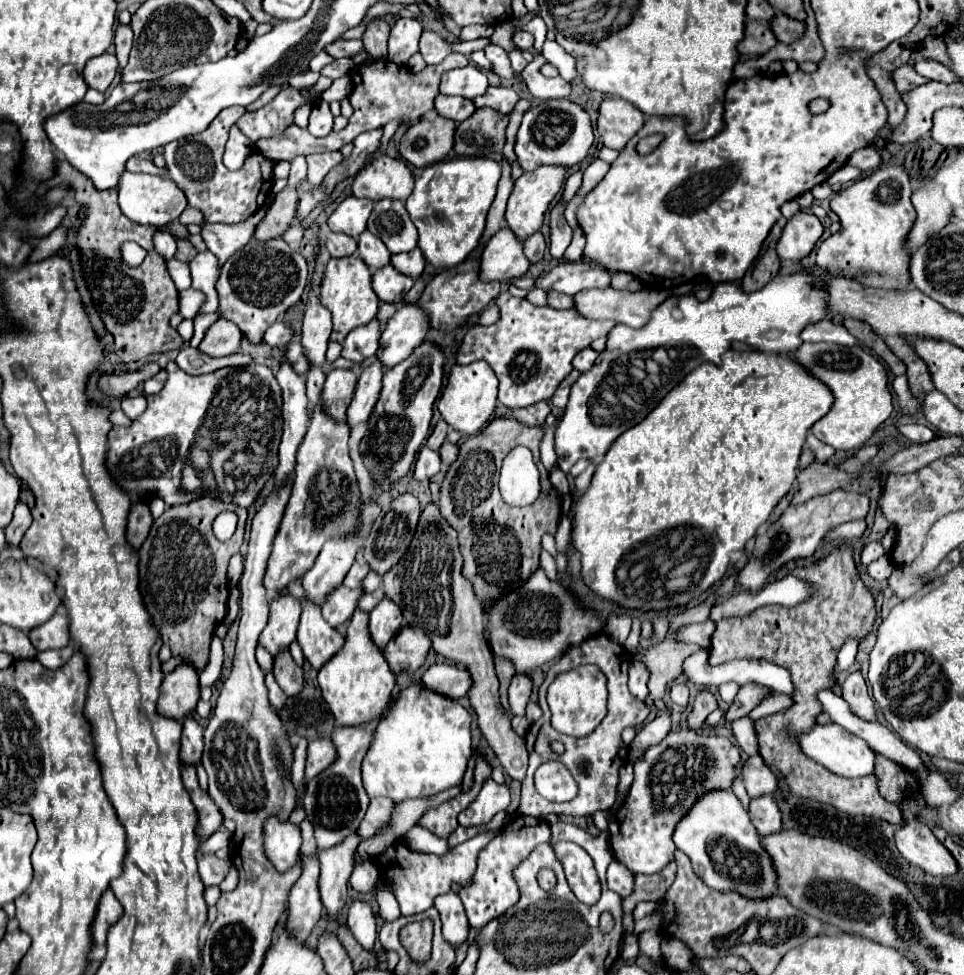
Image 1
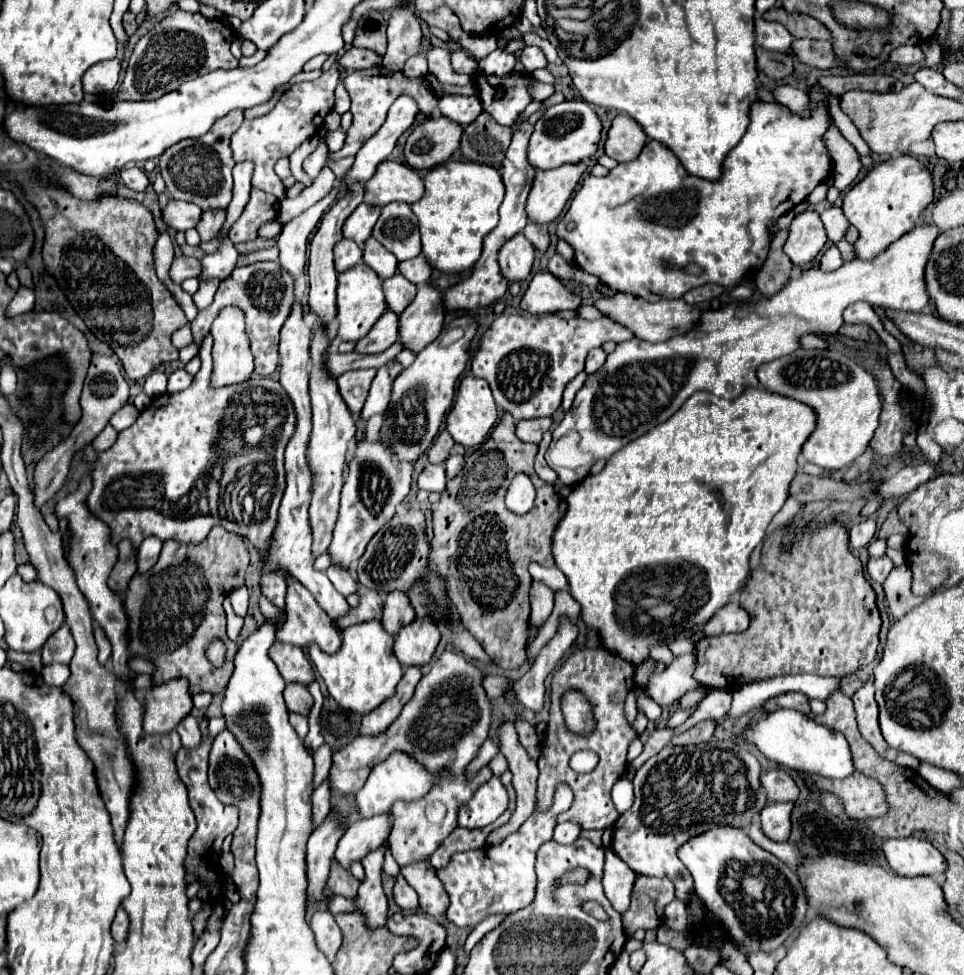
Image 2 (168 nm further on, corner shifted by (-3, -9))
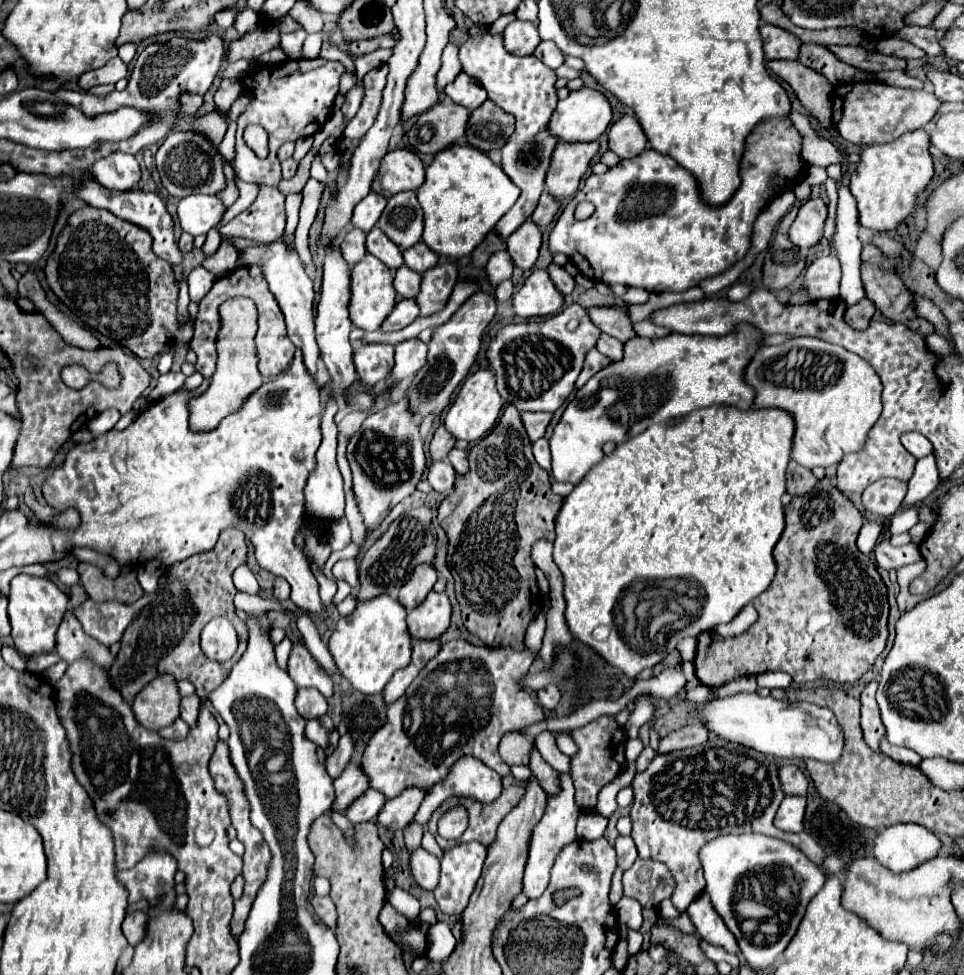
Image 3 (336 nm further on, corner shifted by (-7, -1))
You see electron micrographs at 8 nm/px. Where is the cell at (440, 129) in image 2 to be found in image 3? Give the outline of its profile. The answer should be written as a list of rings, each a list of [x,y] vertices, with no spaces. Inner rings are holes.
[[[435,103],[421,113],[417,123],[409,129],[409,143],[419,153],[439,153],[465,133],[467,119],[469,109],[463,105]]]

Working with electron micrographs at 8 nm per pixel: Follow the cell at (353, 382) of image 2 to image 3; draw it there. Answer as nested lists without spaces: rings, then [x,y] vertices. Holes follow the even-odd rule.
[[[387,343],[355,345],[353,359],[355,359],[355,369],[357,369],[357,375],[361,377],[361,381],[367,387],[373,387],[375,383],[383,381],[391,371],[393,355],[395,355],[395,347],[387,345]]]

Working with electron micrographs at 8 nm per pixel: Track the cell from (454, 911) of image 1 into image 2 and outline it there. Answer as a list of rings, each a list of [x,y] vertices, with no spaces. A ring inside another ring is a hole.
[[[429,861],[411,863],[403,867],[401,873],[417,891],[419,907],[439,923],[447,923],[447,915],[443,915],[443,911],[447,911],[447,891],[443,891],[443,883],[439,883],[437,871],[429,865]]]

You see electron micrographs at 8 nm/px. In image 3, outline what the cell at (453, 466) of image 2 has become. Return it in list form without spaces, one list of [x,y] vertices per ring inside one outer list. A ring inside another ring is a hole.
[[[453,449],[449,453],[449,461],[451,461],[451,465],[455,467],[457,473],[467,473],[469,465],[467,465],[467,453],[463,449]]]

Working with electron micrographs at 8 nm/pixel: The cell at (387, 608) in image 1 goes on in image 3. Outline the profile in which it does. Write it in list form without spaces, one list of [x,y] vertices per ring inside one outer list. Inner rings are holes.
[[[421,563],[419,567],[415,567],[411,579],[399,591],[401,605],[407,607],[407,611],[421,605],[427,593],[433,589],[435,581],[437,581],[437,569],[433,563]]]

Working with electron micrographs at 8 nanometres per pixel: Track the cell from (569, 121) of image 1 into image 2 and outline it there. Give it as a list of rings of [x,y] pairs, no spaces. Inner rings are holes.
[[[579,99],[563,101],[547,109],[541,119],[535,123],[535,131],[529,139],[527,159],[533,169],[553,169],[565,163],[581,163],[595,155],[601,139],[601,121],[595,111]]]

